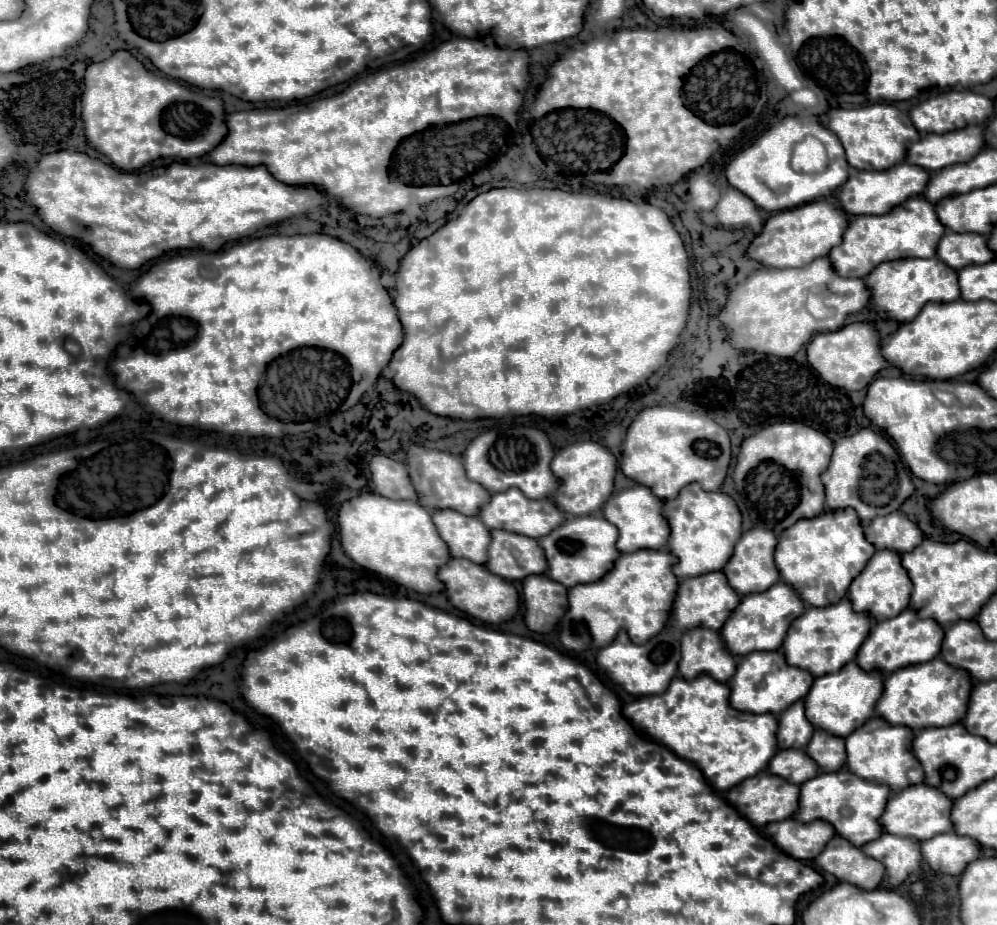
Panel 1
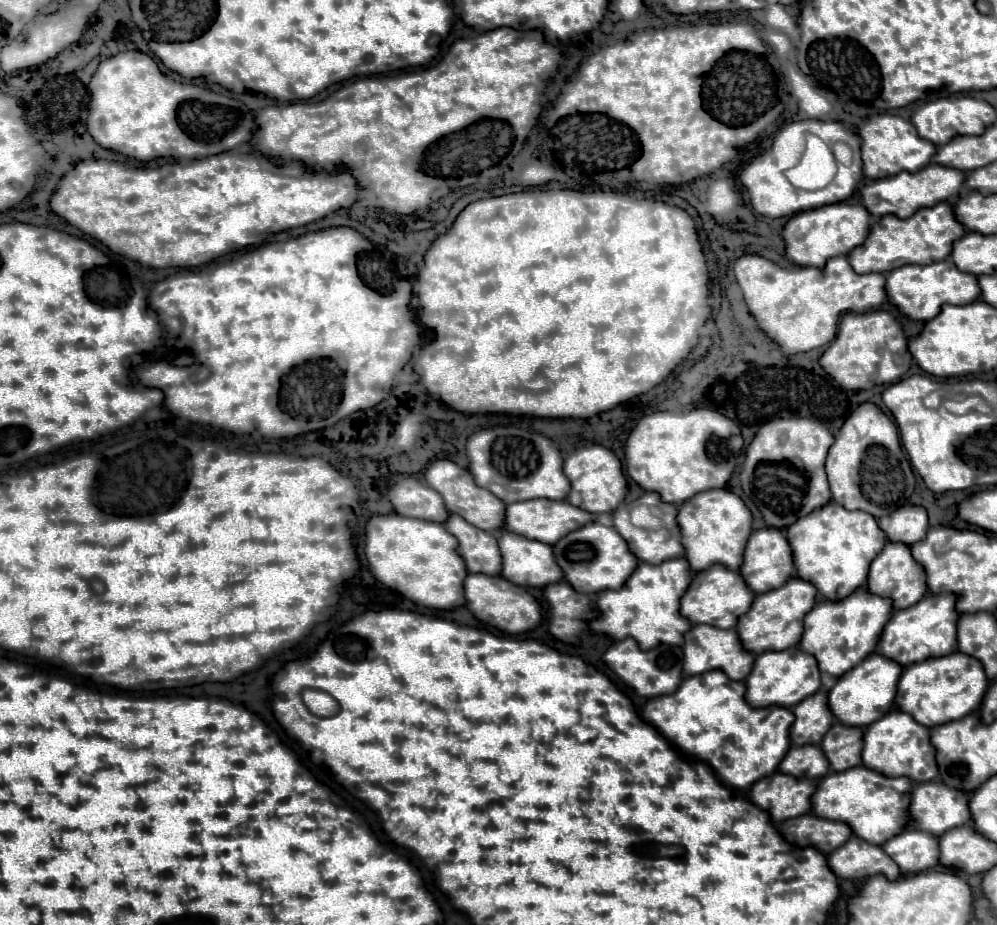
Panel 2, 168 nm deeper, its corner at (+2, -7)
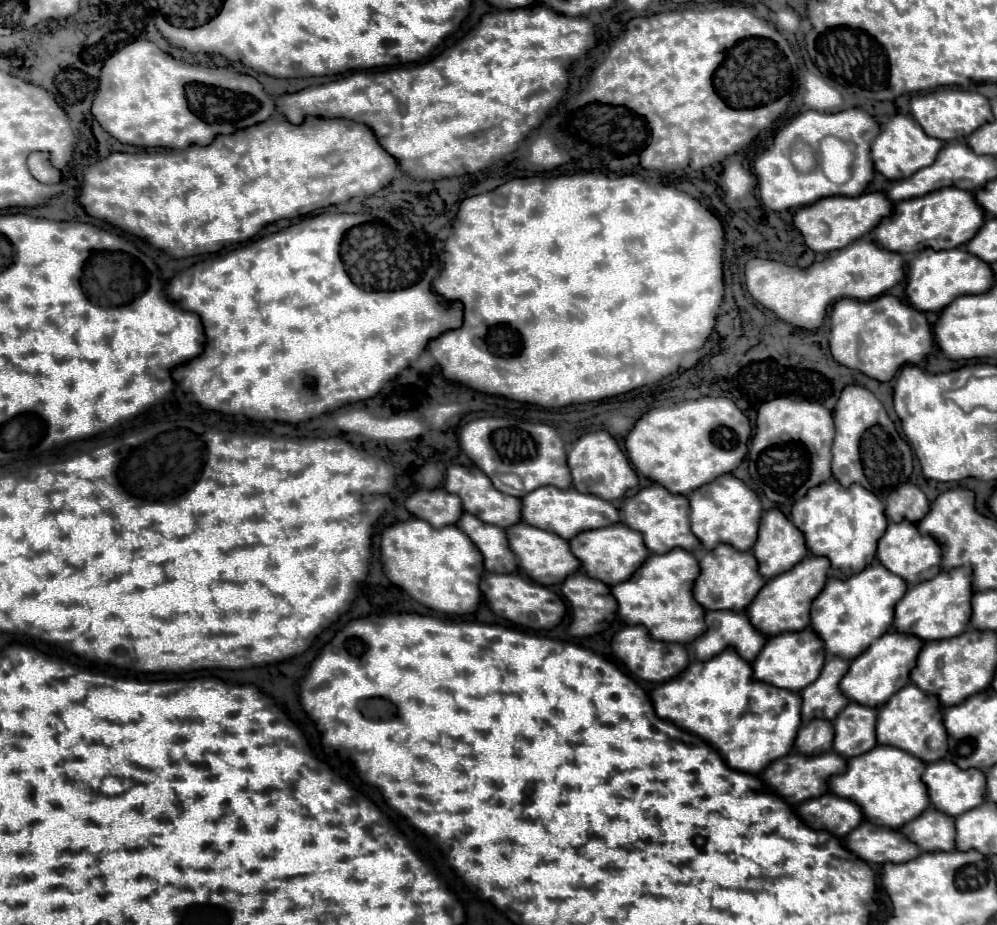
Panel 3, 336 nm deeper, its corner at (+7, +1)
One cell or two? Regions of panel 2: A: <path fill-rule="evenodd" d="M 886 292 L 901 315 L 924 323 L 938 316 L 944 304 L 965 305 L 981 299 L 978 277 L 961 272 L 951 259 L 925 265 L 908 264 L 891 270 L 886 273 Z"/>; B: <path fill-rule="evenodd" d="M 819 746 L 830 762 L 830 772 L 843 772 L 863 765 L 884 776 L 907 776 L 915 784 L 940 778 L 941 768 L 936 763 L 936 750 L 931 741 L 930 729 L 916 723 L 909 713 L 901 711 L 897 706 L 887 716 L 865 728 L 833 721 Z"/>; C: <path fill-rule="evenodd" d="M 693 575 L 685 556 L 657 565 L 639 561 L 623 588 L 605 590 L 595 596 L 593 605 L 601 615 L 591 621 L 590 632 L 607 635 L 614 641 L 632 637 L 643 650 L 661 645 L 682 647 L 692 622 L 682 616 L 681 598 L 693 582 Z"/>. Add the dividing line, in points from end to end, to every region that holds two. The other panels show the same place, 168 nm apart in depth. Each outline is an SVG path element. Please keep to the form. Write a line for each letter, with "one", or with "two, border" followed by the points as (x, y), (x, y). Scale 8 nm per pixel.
A: one
B: two, border (864, 728), (862, 730), (863, 746), (861, 749), (861, 762), (863, 764)
C: one

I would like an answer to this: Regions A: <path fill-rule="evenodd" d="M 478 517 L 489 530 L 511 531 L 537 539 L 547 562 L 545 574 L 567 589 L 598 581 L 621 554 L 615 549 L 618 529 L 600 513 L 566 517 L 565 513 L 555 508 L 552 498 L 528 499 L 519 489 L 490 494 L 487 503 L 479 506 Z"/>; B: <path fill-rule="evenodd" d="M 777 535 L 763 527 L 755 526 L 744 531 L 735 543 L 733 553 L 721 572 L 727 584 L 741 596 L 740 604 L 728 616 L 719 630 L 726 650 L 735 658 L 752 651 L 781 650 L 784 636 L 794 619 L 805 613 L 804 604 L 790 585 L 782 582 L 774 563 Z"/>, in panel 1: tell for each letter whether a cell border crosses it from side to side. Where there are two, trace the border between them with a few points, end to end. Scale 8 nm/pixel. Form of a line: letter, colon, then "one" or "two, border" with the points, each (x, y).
A: two, border (566, 517), (551, 530), (537, 540)
B: two, border (780, 580), (761, 592), (751, 592), (741, 596)

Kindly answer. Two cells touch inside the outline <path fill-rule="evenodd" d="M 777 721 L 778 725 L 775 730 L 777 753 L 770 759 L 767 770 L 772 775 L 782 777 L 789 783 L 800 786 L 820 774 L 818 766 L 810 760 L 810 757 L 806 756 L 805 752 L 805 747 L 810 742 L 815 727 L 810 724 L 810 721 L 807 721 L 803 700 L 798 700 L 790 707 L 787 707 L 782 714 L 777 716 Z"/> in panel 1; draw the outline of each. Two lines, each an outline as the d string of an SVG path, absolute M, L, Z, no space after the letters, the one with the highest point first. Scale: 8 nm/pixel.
M798 700L777 716L775 730L777 751L786 749L805 750L814 734L815 727L807 721L803 700Z
M801 749L777 751L770 759L767 770L772 775L799 786L820 774L818 766Z

